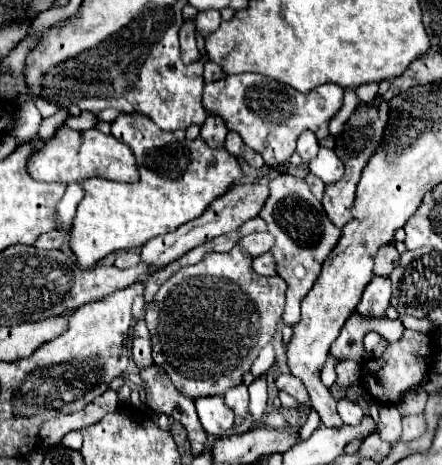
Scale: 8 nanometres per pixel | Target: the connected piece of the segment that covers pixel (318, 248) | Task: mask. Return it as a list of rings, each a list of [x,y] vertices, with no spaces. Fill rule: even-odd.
[[[280,174],[270,180],[268,184],[270,194],[260,210],[260,218],[266,220],[268,232],[274,236],[276,244],[272,248],[272,256],[276,258],[278,276],[282,276],[288,284],[286,290],[286,306],[284,306],[284,324],[294,326],[294,322],[300,320],[300,302],[310,292],[314,280],[320,274],[324,258],[332,252],[332,248],[338,244],[340,230],[330,222],[326,216],[320,200],[316,200],[306,186],[302,178]]]

